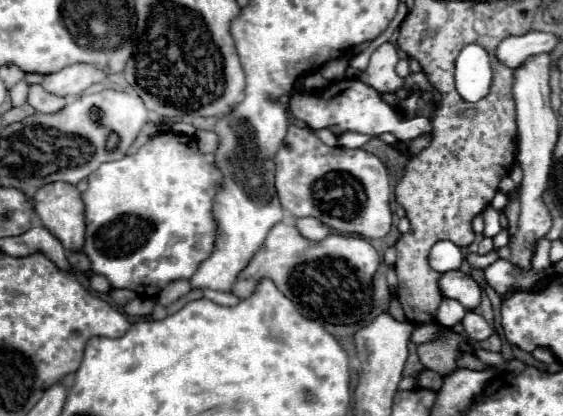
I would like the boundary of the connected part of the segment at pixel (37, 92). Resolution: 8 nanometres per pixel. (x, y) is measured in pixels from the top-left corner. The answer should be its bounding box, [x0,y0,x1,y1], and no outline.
[27,86,67,114]

